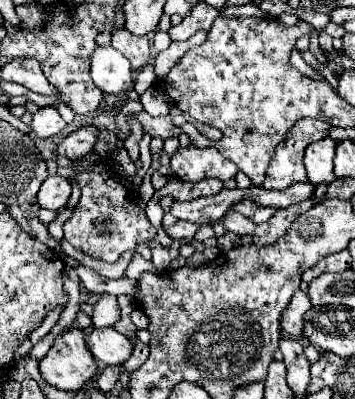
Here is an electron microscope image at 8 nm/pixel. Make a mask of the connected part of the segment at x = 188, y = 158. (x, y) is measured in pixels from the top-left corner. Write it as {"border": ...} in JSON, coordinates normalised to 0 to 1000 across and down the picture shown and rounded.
{"border":[[[549,363],[504,368],[504,378],[482,393],[482,424],[499,449],[538,459],[555,459],[577,444],[639,454],[668,434],[662,414],[639,404],[606,368],[561,373]]]}

